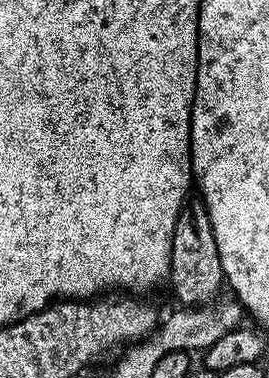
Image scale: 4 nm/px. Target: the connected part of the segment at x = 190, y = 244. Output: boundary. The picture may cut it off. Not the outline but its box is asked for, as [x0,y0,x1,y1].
[168,200,225,307]

